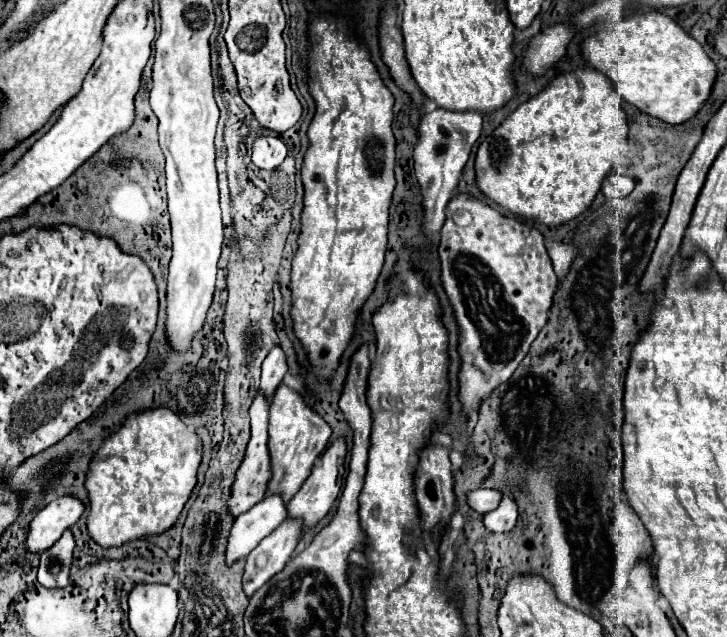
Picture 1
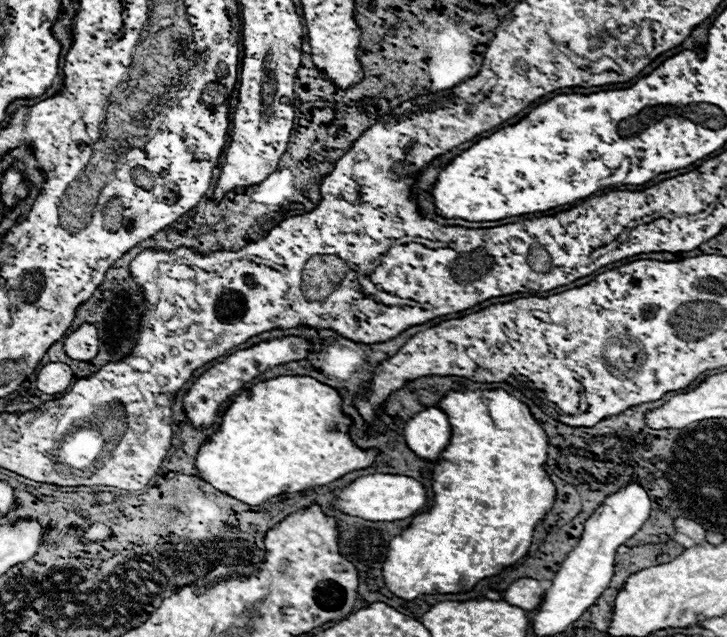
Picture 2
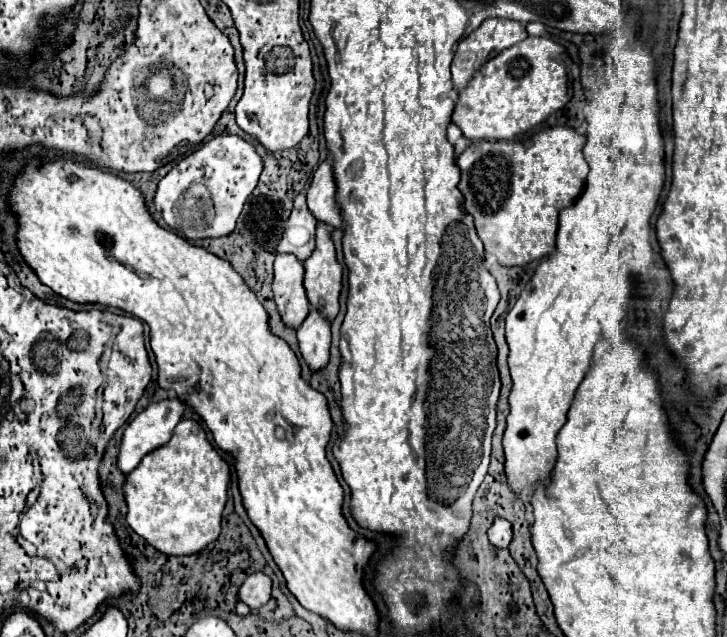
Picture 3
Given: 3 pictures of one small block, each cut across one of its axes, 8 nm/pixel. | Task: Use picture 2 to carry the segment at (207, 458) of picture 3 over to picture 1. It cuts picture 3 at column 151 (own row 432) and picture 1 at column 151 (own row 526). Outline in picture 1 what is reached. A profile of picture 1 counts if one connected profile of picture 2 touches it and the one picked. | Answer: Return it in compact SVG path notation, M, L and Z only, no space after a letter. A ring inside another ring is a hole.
M150 408L130 414L92 456L84 482L90 500L88 534L102 548L110 548L166 532L180 516L196 486L200 460L200 438L170 408Z

